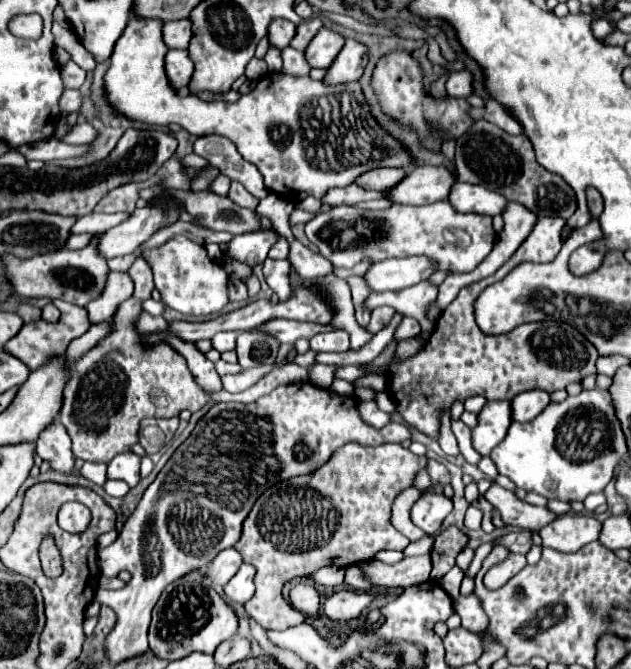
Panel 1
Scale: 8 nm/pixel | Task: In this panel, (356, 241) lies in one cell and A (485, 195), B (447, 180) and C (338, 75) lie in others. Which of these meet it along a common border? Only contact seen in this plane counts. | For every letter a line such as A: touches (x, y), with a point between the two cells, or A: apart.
A: touches (467, 212)
B: touches (420, 205)
C: apart

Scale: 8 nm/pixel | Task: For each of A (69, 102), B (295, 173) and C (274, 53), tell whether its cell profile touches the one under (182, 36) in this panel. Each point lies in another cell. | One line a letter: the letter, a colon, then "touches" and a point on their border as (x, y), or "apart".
A: apart
B: touches (161, 37)
C: apart

